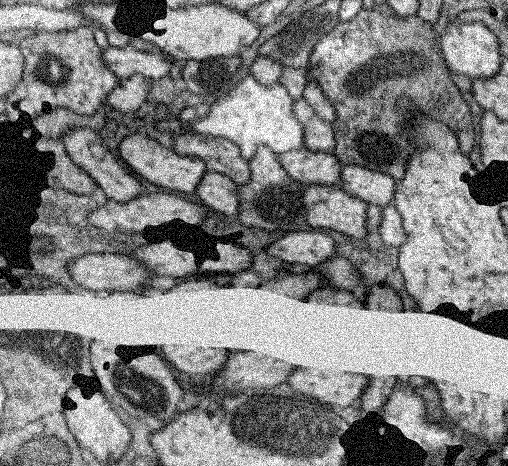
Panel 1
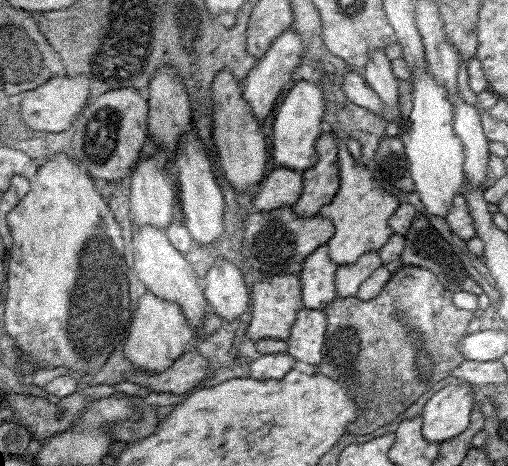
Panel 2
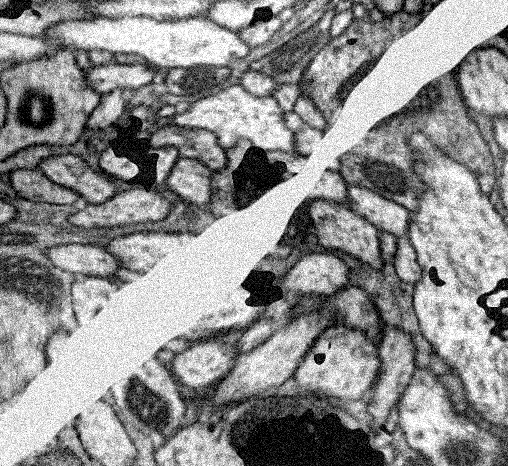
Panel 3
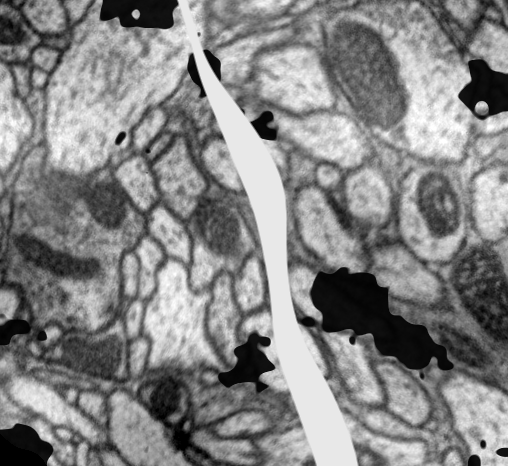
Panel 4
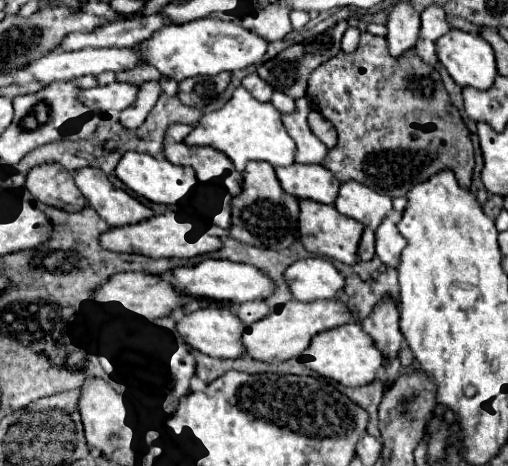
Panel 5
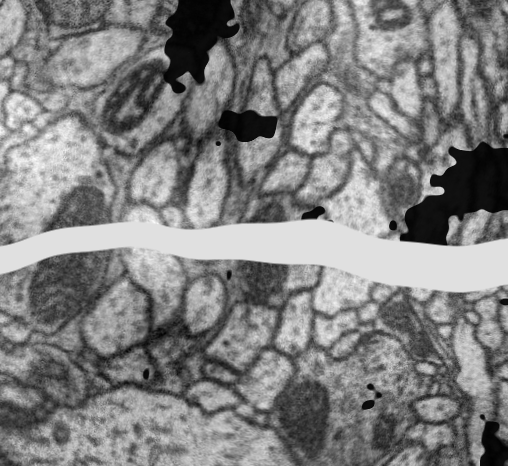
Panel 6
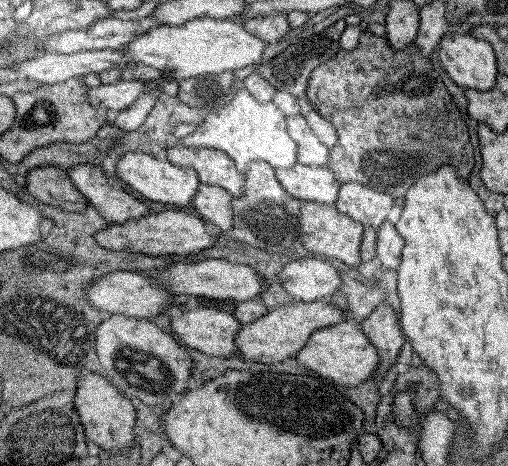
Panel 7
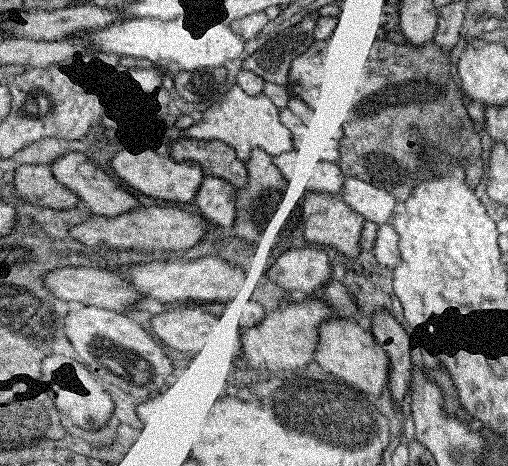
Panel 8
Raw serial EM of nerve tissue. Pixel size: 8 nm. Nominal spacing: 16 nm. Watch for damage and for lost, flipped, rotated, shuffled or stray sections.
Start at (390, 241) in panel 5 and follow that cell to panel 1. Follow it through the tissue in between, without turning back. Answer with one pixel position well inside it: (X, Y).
(393, 233)

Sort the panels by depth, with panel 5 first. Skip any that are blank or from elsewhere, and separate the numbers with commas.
5, 6, 7, 2, 4, 8, 1, 3

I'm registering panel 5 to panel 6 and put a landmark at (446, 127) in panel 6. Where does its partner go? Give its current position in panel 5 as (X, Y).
(139, 59)

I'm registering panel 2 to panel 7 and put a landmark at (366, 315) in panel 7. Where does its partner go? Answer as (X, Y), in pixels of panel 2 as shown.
(202, 353)

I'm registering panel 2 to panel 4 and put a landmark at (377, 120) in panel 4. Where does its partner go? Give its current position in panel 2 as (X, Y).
(114, 251)

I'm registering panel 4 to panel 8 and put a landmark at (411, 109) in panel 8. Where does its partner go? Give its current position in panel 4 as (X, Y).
(55, 245)

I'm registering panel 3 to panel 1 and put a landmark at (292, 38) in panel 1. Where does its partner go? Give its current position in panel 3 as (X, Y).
(284, 59)

